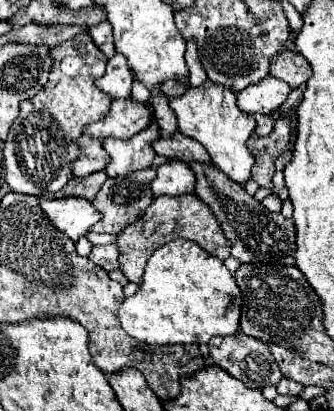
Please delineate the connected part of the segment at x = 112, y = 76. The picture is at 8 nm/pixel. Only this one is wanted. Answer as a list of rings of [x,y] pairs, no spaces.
[[[115,54],[107,62],[105,74],[95,82],[95,86],[111,100],[127,100],[131,96],[131,84],[133,84],[133,76],[121,54]]]

